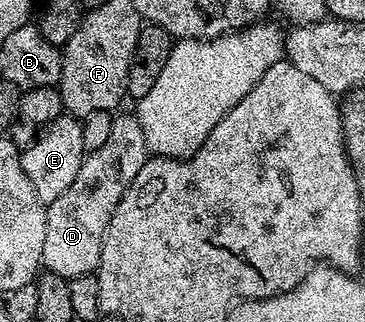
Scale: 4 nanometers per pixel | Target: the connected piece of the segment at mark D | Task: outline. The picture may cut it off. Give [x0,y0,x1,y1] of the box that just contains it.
[42,114,150,280]

